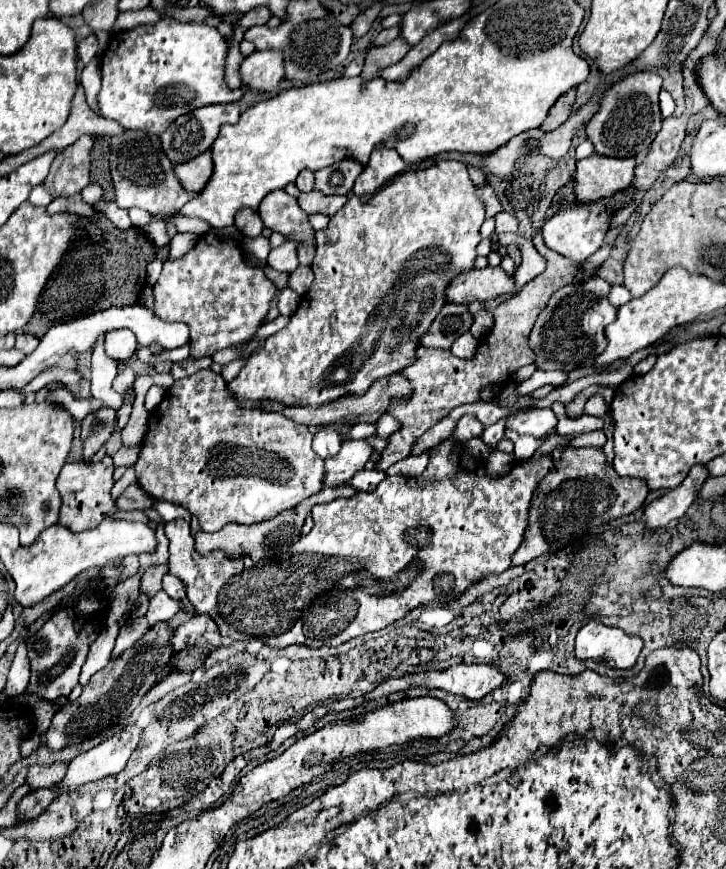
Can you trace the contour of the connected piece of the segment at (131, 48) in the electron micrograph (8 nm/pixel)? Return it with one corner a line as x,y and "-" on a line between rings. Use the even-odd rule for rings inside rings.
163,16
153,26
137,26
127,32
117,32
109,38
109,46
101,56
103,86
97,96
103,118
117,120
127,130
143,130
161,134
181,114
205,104
227,104
243,96
243,90
229,90
223,80
223,62
227,54
225,38
211,26
185,24

